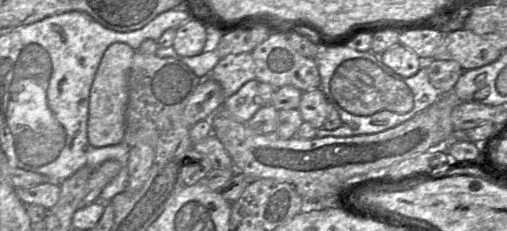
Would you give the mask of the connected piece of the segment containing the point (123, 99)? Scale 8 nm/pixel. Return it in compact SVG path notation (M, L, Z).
M121 42L111 44L104 52L96 71L89 96L87 136L94 147L117 145L125 134L128 76L135 50Z

